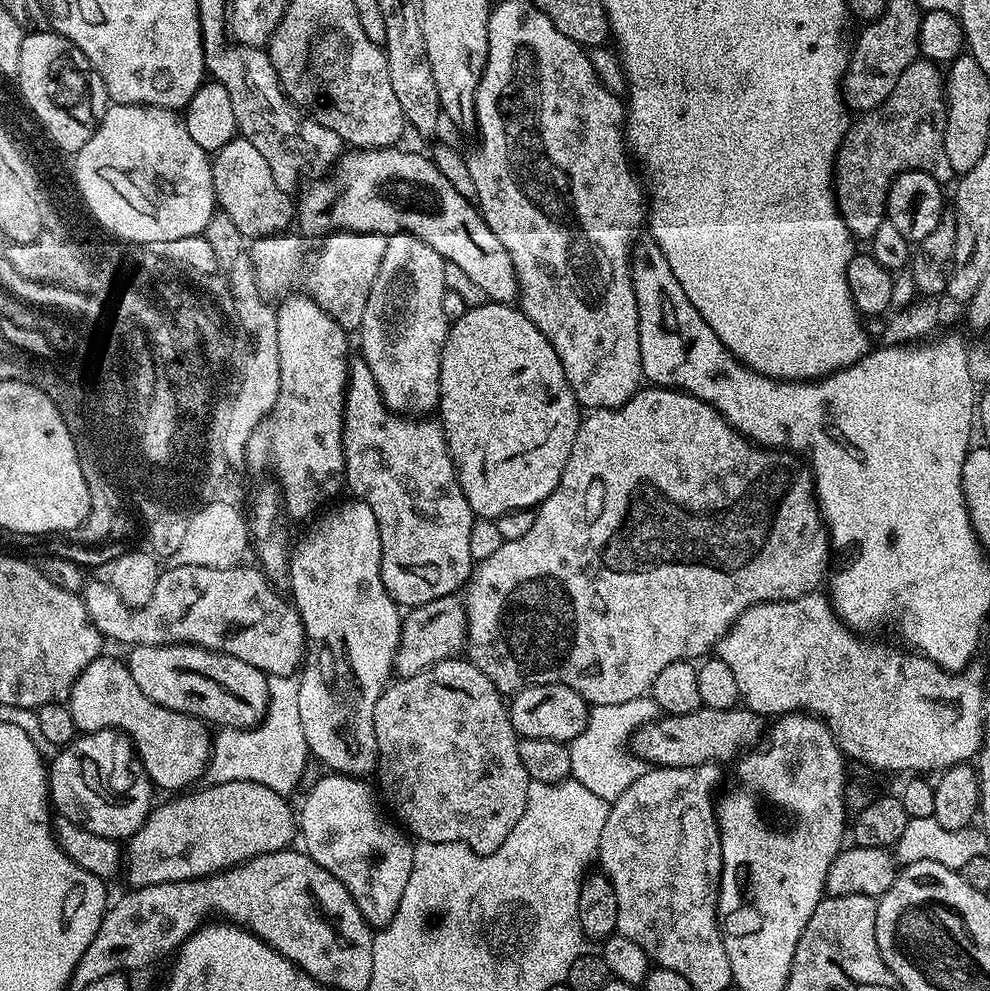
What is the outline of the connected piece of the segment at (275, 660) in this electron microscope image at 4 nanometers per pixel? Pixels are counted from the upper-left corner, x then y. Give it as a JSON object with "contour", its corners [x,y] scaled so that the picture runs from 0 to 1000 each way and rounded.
{"contour":[[[185,569],[179,573],[171,572],[169,575],[163,576],[160,583],[160,591],[156,591],[156,603],[152,603],[152,607],[147,607],[145,614],[128,614],[126,609],[119,603],[119,595],[115,595],[113,590],[104,584],[90,584],[85,590],[83,604],[87,616],[91,620],[91,624],[95,628],[95,632],[101,637],[101,641],[106,647],[113,648],[118,646],[121,650],[129,650],[128,652],[136,652],[138,650],[198,650],[202,654],[213,654],[215,658],[226,658],[230,662],[236,664],[244,664],[244,668],[253,668],[253,672],[257,672],[261,676],[265,676],[271,682],[293,682],[296,681],[304,673],[309,651],[307,648],[307,633],[303,627],[298,613],[290,604],[287,605],[282,596],[275,592],[273,586],[267,582],[266,577],[259,571],[243,571],[233,573],[232,575],[216,575],[212,571],[192,571]]]}

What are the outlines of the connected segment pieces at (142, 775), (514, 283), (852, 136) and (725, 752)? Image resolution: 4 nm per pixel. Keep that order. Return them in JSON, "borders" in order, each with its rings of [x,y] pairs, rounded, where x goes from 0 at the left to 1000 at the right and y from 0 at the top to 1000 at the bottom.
{"borders":[[[[104,735],[98,739],[78,742],[72,751],[64,752],[58,759],[61,760],[51,767],[51,774],[47,776],[52,814],[58,820],[61,818],[60,822],[64,826],[91,838],[91,842],[99,842],[103,846],[111,846],[118,850],[132,846],[144,834],[145,826],[156,814],[156,792],[151,787],[143,769],[137,764],[133,748],[115,735]]],[[[397,147],[348,152],[334,171],[331,186],[308,185],[302,191],[297,206],[302,233],[308,239],[320,240],[336,232],[384,234],[391,239],[398,234],[413,234],[438,248],[449,264],[464,268],[486,293],[491,293],[494,304],[517,307],[525,298],[519,264],[511,248],[503,244],[503,236],[485,217],[484,209],[459,192],[435,159],[406,150]]],[[[927,59],[922,65],[915,67],[915,71],[911,71],[911,79],[907,79],[895,103],[891,103],[879,113],[872,114],[868,118],[870,121],[866,125],[864,122],[853,136],[853,142],[848,144],[848,150],[844,153],[842,166],[844,206],[848,209],[848,219],[853,221],[866,243],[880,243],[883,232],[891,228],[895,221],[897,193],[905,178],[913,174],[934,174],[951,184],[963,181],[964,175],[960,168],[960,159],[956,159],[954,142],[958,122],[958,103],[954,99],[955,84],[955,74],[944,64]]],[[[709,712],[697,720],[668,721],[666,725],[656,727],[654,731],[646,732],[638,740],[636,755],[645,767],[656,772],[669,775],[692,775],[716,769],[732,769],[731,767],[735,766],[738,768],[748,757],[765,754],[773,742],[773,724],[754,713],[721,716]]]]}

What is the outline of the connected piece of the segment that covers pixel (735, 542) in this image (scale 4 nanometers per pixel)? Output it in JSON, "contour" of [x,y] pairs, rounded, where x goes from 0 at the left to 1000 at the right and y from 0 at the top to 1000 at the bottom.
{"contour":[[[666,390],[647,391],[635,404],[623,412],[604,412],[595,415],[587,423],[584,430],[584,438],[580,442],[580,450],[576,454],[576,462],[572,466],[572,474],[568,474],[568,482],[564,490],[546,507],[540,514],[539,532],[536,533],[527,543],[510,545],[507,551],[503,551],[503,556],[495,559],[495,563],[484,566],[478,572],[476,581],[473,582],[471,592],[467,597],[469,606],[469,619],[473,622],[473,644],[471,647],[471,662],[476,669],[481,671],[506,700],[520,700],[527,694],[532,694],[534,690],[571,690],[576,692],[588,704],[593,706],[595,711],[623,710],[624,708],[636,708],[640,704],[652,701],[658,695],[661,684],[672,672],[677,672],[677,668],[686,666],[702,667],[703,662],[711,664],[722,655],[723,649],[739,635],[739,631],[752,619],[755,614],[763,609],[773,609],[775,605],[804,605],[807,601],[813,601],[825,596],[829,592],[828,588],[837,580],[836,577],[836,553],[838,546],[836,535],[832,532],[831,525],[828,524],[828,511],[824,508],[824,485],[820,479],[819,472],[809,461],[795,455],[782,452],[769,452],[767,448],[760,447],[755,440],[752,440],[743,432],[736,428],[735,423],[723,412],[717,411],[712,404],[707,404],[703,400],[697,400],[693,396],[682,392],[668,392]]]}

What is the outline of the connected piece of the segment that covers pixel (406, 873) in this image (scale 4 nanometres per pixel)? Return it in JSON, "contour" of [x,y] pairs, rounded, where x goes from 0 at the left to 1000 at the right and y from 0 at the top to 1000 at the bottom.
{"contour":[[[327,782],[331,783],[312,797],[307,812],[301,815],[306,859],[354,898],[354,906],[358,906],[373,934],[386,938],[398,926],[402,910],[406,910],[406,898],[410,898],[410,890],[414,890],[414,878],[418,874],[417,849],[395,826],[388,827],[384,820],[385,808],[378,795],[376,800],[371,786]]]}

